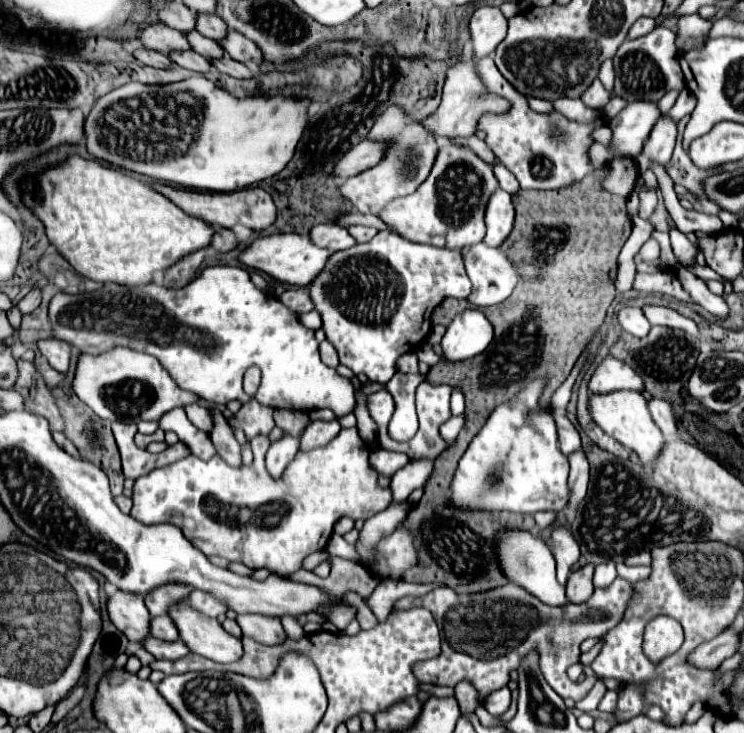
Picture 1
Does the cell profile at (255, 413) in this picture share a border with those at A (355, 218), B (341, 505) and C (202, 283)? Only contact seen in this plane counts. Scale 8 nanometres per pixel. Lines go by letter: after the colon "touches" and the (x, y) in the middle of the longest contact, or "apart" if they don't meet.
A: apart
B: touches (259, 434)
C: touches (260, 402)

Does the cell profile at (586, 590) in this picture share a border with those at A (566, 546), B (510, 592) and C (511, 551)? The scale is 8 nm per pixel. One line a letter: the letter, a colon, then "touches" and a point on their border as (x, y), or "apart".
A: touches (567, 577)
B: touches (582, 602)
C: touches (565, 594)

